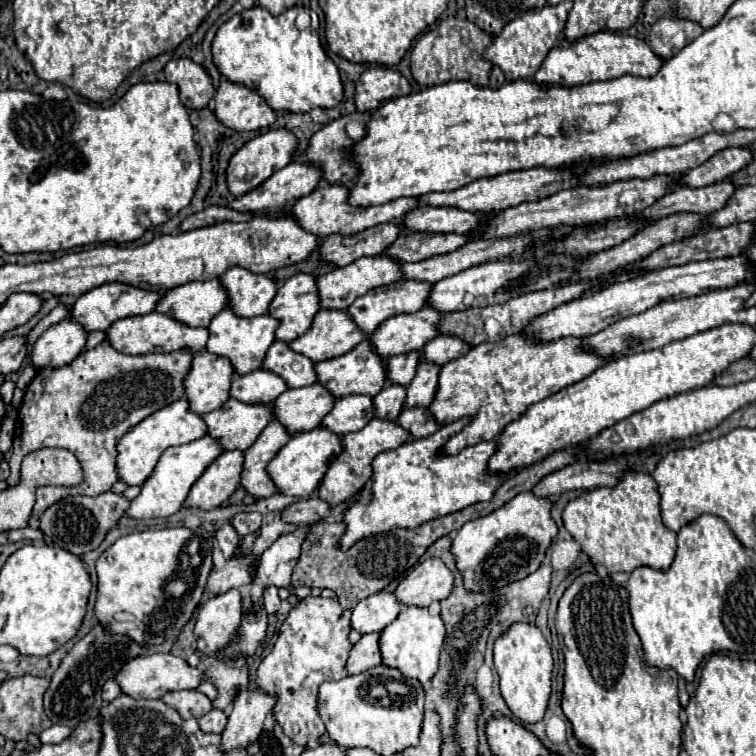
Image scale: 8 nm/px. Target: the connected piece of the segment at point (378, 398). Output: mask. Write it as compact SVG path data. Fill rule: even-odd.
M391 383L383 393L375 395L375 415L383 417L385 421L395 421L399 413L405 409L407 387Z

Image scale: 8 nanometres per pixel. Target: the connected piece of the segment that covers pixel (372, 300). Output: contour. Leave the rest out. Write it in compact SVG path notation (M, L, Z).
M401 279L395 285L379 287L363 297L357 297L347 311L365 333L373 333L389 317L417 313L427 307L431 291L433 285L427 281Z

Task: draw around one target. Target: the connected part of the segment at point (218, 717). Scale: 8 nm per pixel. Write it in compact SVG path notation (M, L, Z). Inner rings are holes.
M211 709L207 715L203 715L199 719L199 727L205 731L205 733L221 733L227 725L227 715L219 709Z

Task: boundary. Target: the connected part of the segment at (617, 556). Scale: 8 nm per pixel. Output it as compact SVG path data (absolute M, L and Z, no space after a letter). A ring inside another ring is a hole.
M627 471L621 477L617 487L599 487L581 495L579 499L569 501L563 511L563 523L565 523L565 529L571 533L571 537L581 545L581 551L591 559L591 563L603 565L609 573L619 573L619 571L631 573L637 567L667 571L675 559L677 535L661 523L657 483L651 475L643 471Z

